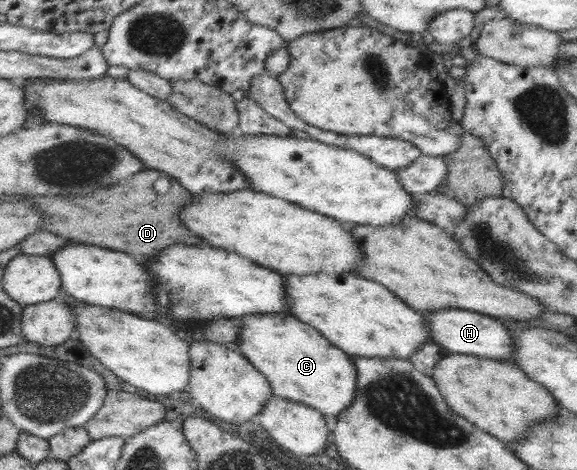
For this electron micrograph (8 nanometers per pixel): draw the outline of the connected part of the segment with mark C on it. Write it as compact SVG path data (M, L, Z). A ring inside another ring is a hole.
M253 313L236 320L241 322L239 351L269 379L276 395L318 408L331 421L352 407L358 391L356 360L326 339L318 328L291 313Z

